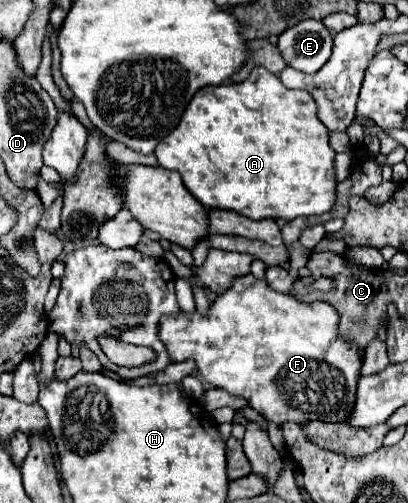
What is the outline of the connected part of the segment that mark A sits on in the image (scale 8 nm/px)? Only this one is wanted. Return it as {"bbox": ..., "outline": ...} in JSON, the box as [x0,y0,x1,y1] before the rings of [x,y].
{"bbox":[155,67,337,221],"outline":[[[255,67],[251,71],[251,75],[241,81],[241,83],[223,83],[217,87],[205,87],[199,89],[193,97],[193,101],[187,105],[177,129],[173,129],[173,133],[169,137],[165,137],[165,141],[161,141],[155,149],[155,155],[159,159],[159,165],[165,169],[173,169],[181,173],[181,179],[185,183],[185,187],[189,189],[189,193],[207,209],[231,209],[239,215],[245,215],[249,219],[285,219],[285,221],[293,221],[299,215],[321,215],[327,213],[335,201],[337,201],[337,179],[335,179],[335,151],[329,145],[329,131],[327,127],[319,121],[317,117],[317,105],[313,101],[313,97],[305,91],[293,91],[283,87],[281,79],[275,77],[273,73],[269,73],[267,69]]]}

